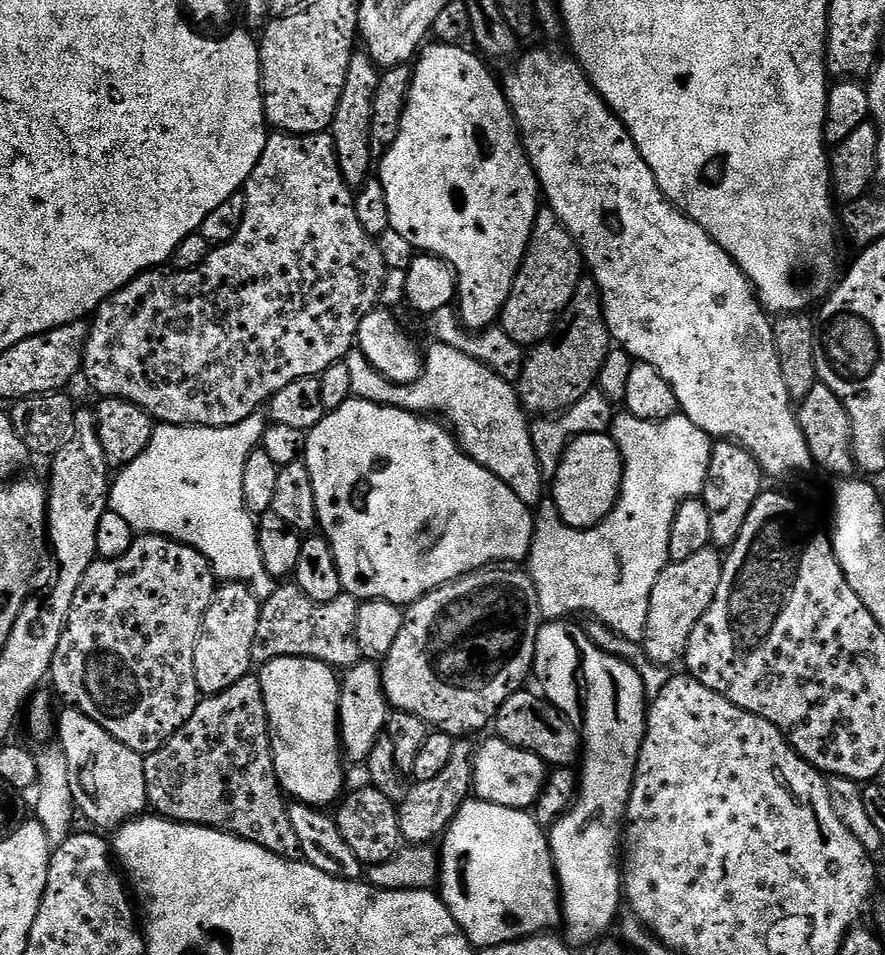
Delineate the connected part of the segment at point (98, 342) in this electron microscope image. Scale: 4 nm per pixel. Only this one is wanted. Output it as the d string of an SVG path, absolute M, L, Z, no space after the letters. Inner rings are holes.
M273 131L268 137L266 146L262 150L262 158L258 158L258 162L254 166L254 170L250 174L250 178L242 189L242 194L246 198L246 218L242 218L242 230L238 230L238 234L234 234L234 238L230 242L213 247L209 251L206 262L202 262L202 266L191 268L185 272L173 270L168 266L153 268L143 272L141 276L135 276L126 286L122 286L122 290L118 290L110 298L106 298L96 309L90 320L88 330L88 341L84 347L84 366L82 369L83 379L88 379L88 384L97 392L97 397L107 398L113 396L119 400L129 400L138 406L142 406L148 411L153 421L162 424L186 424L193 428L225 428L226 426L234 426L235 424L243 424L250 417L257 415L261 411L260 407L267 405L274 394L278 394L278 390L282 390L282 386L290 386L290 382L294 382L298 378L306 378L307 376L319 376L330 366L341 363L347 357L348 353L353 351L354 345L357 343L359 334L359 324L373 309L380 304L380 291L383 288L383 280L389 272L389 265L384 265L384 252L379 248L377 241L370 235L366 234L366 230L362 230L362 222L358 222L358 214L356 213L356 198L353 189L349 188L348 183L344 180L342 170L338 166L338 158L336 157L336 147L332 145L332 137L328 132L316 132L312 136L297 136L294 132Z

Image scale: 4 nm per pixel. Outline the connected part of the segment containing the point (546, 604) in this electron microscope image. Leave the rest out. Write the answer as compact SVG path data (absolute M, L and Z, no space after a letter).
M627 410L621 411L621 416L620 413L613 415L610 435L624 459L620 497L612 507L611 514L592 528L570 528L564 523L555 504L541 503L534 516L536 533L526 568L537 587L541 617L545 621L562 620L575 617L572 616L575 612L593 616L596 620L583 625L590 642L606 654L632 664L646 686L646 694L654 698L666 686L670 672L665 665L656 664L650 659L641 643L646 630L646 614L650 614L654 582L658 582L658 574L662 574L670 562L668 551L676 511L681 502L703 493L704 483L708 480L714 440L683 414L671 416L662 422L646 422L642 418L634 418Z

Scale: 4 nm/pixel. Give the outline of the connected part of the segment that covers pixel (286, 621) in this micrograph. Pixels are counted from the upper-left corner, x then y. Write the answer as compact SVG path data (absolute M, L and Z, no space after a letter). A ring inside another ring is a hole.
M295 582L281 583L270 594L268 600L260 605L260 617L258 618L258 630L254 634L254 650L252 659L257 665L263 666L271 662L274 658L306 658L307 660L317 660L323 664L328 664L337 670L347 670L359 664L362 657L358 650L358 637L354 634L354 628L358 624L358 610L361 601L355 596L342 594L334 598L334 602L314 602Z

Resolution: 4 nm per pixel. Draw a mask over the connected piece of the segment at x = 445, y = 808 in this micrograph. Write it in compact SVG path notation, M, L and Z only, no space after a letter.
M468 738L457 739L454 754L450 754L450 766L446 766L446 770L442 770L438 778L430 778L430 782L413 783L404 799L399 801L400 829L409 845L428 846L439 841L452 825L452 819L458 814L460 807L473 795L476 754L472 742Z

